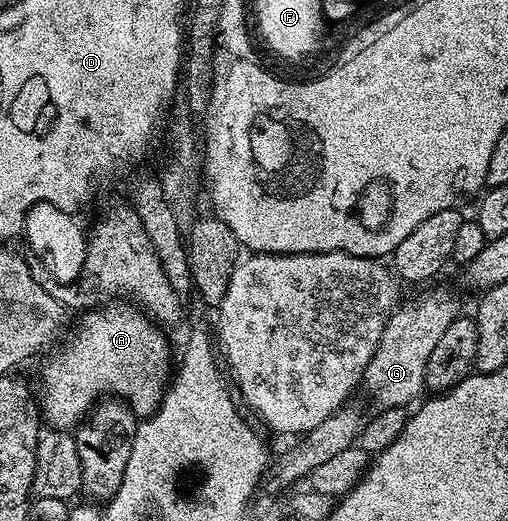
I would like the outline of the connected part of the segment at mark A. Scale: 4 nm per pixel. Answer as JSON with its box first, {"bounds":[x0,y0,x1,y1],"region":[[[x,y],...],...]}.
{"bounds":[42,304,171,431],"region":[[[107,304],[102,308],[91,308],[80,318],[83,319],[79,322],[79,334],[73,335],[67,343],[64,341],[43,366],[42,421],[56,430],[70,431],[86,419],[96,402],[108,396],[125,400],[136,415],[154,414],[155,409],[163,402],[163,381],[167,378],[167,365],[171,362],[171,350],[163,335],[166,333],[141,310],[129,304]]]}

